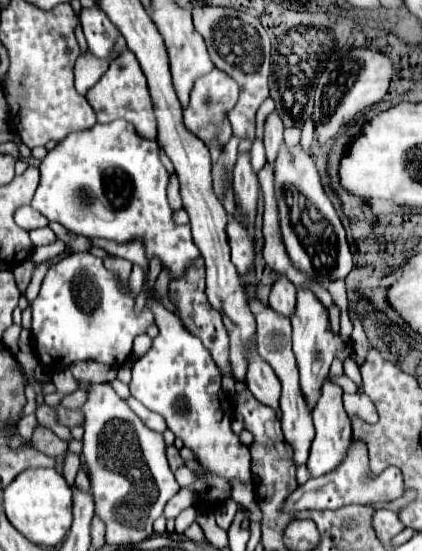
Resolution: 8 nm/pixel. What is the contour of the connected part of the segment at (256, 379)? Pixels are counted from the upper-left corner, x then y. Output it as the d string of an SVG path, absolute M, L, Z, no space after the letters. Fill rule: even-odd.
M252 339L248 343L250 349L250 365L248 365L248 375L246 375L246 385L252 391L252 395L272 407L276 411L276 415L280 417L280 381L274 375L272 367L266 365L266 361L262 361L262 357L258 357L256 353L256 339Z

